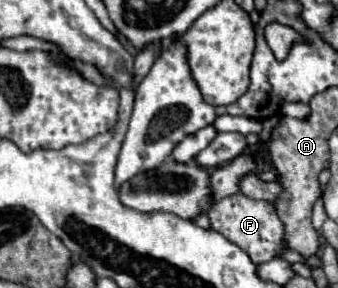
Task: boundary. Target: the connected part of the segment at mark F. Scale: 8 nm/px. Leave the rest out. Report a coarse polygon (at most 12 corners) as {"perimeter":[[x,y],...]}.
{"perimeter":[[243,194],[209,208],[211,228],[253,264],[285,248],[271,202]]}

